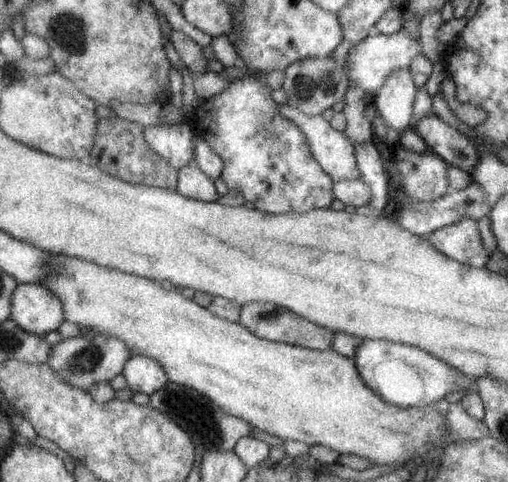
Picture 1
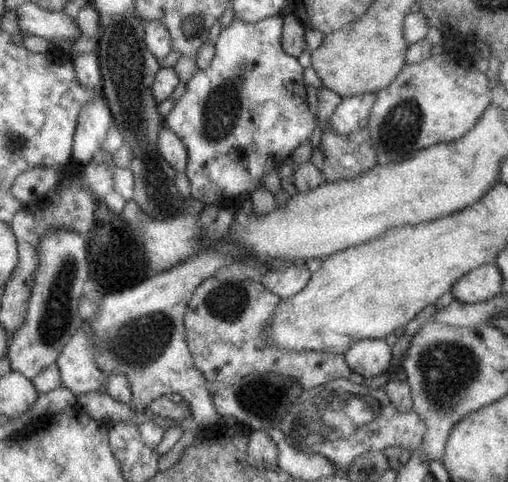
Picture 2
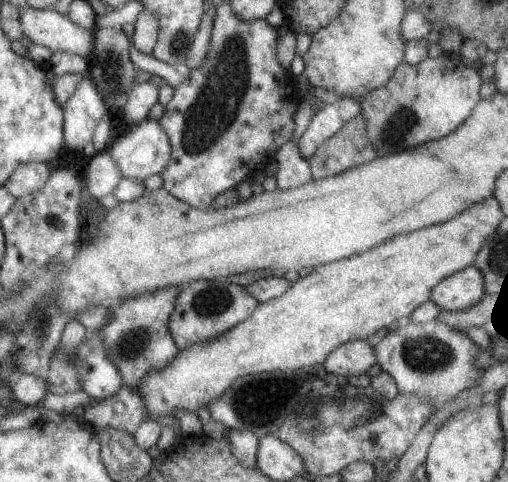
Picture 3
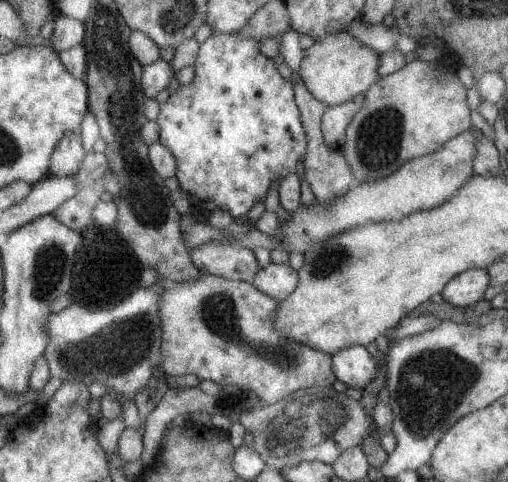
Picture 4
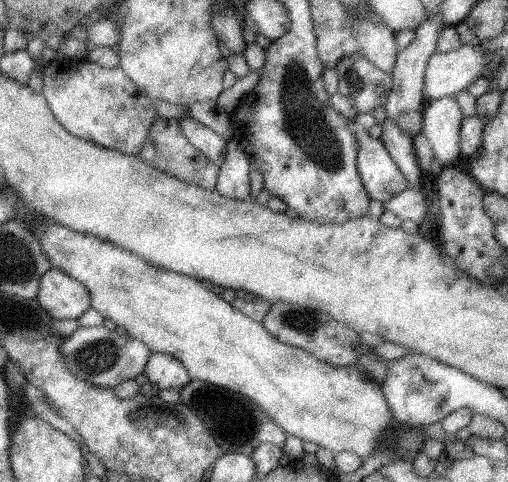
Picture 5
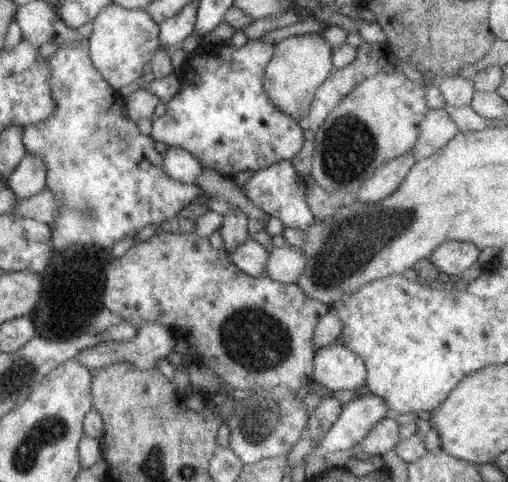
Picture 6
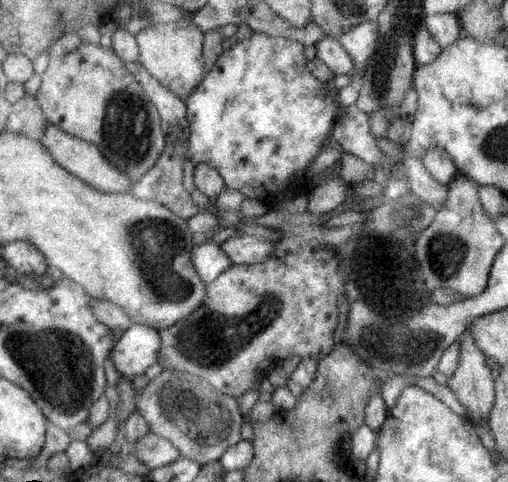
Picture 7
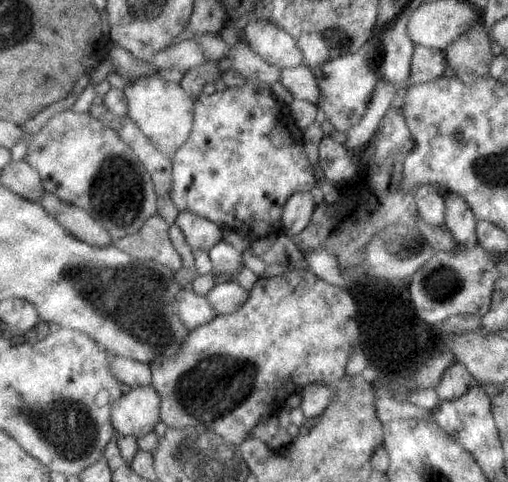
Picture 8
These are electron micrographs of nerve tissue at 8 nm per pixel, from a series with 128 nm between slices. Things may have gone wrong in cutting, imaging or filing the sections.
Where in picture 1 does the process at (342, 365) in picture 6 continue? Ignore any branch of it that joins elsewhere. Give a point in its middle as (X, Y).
(143, 375)

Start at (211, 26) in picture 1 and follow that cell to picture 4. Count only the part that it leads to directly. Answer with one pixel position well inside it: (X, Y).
(227, 13)

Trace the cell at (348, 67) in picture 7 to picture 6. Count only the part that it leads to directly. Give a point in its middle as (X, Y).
(172, 32)

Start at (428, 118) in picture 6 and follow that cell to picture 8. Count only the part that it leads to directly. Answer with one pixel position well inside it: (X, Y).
(22, 177)

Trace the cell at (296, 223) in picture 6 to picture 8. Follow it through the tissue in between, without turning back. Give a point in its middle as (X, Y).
(202, 235)

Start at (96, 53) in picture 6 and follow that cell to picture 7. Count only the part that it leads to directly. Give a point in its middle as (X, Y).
(361, 43)

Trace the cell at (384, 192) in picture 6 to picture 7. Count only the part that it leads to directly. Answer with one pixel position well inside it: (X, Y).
(86, 162)

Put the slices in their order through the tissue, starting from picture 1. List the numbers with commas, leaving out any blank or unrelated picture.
1, 5, 3, 2, 4, 7, 8, 6

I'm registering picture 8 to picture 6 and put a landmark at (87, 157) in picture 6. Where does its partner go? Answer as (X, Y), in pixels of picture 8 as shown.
(384, 205)

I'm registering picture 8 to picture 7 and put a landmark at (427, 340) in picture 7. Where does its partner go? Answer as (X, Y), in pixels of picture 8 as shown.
(425, 370)

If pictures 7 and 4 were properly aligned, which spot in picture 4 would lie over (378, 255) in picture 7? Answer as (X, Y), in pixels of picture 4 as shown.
(115, 265)

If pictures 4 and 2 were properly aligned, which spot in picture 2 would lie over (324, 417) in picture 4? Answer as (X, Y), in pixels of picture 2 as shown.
(339, 413)

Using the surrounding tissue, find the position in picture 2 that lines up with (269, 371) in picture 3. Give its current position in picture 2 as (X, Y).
(284, 367)

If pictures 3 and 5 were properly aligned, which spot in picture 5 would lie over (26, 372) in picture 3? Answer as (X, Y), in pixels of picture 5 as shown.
(485, 406)

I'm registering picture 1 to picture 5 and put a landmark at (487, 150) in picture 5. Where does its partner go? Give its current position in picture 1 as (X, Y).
(444, 130)

